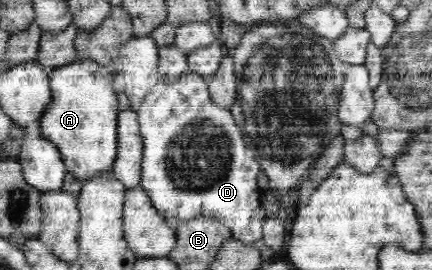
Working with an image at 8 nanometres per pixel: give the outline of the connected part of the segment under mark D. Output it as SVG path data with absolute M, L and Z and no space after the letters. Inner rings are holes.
M184 73L174 82L159 82L140 103L137 110L140 136L143 138L141 187L151 196L152 204L164 214L166 223L180 227L182 221L212 215L222 219L231 229L231 236L253 245L263 236L266 216L261 209L262 189L258 186L260 163L246 146L241 128L229 109L211 98L208 90L210 75Z

